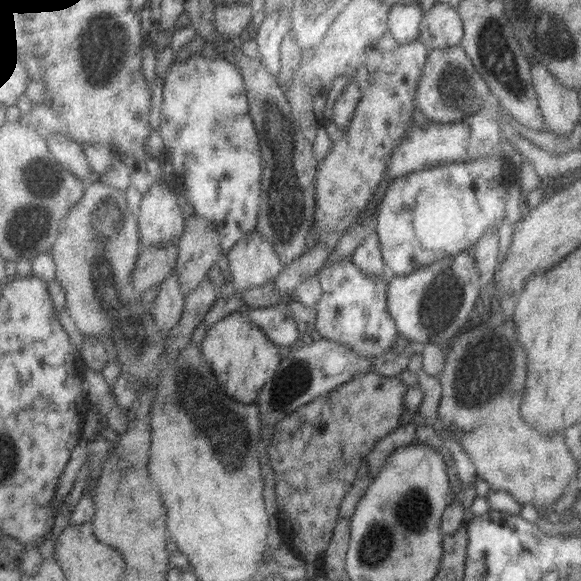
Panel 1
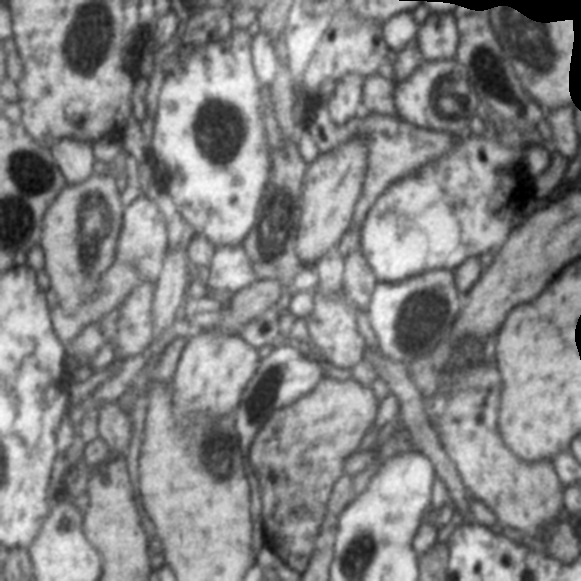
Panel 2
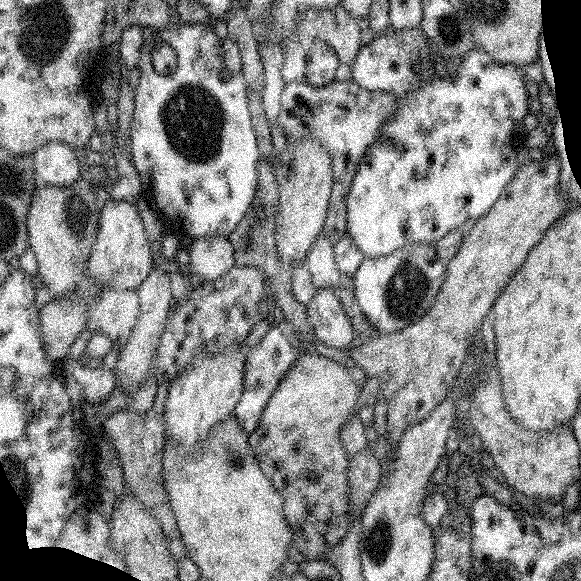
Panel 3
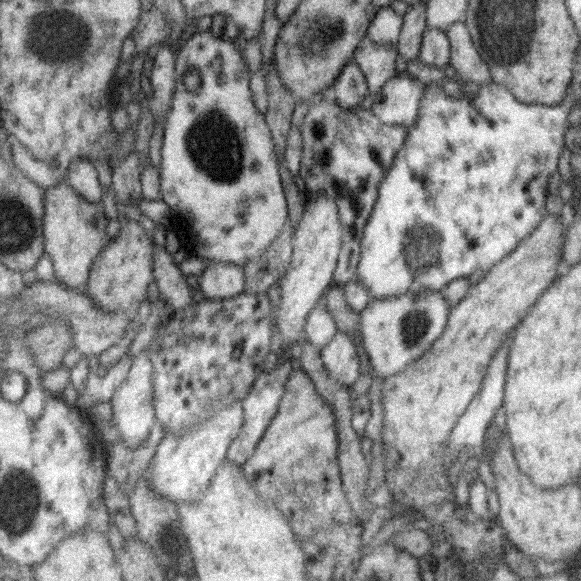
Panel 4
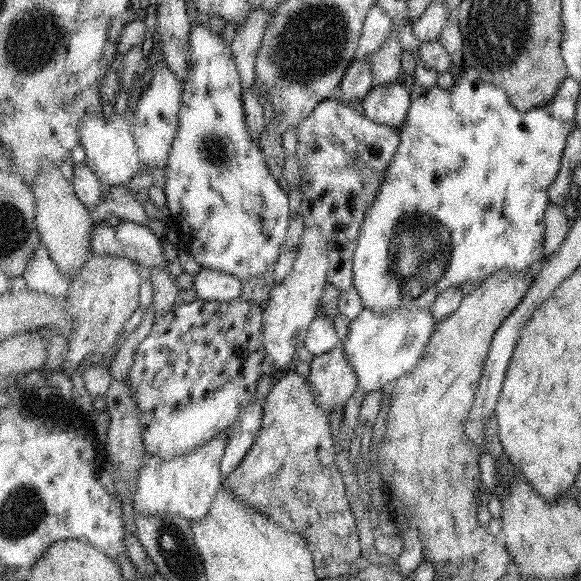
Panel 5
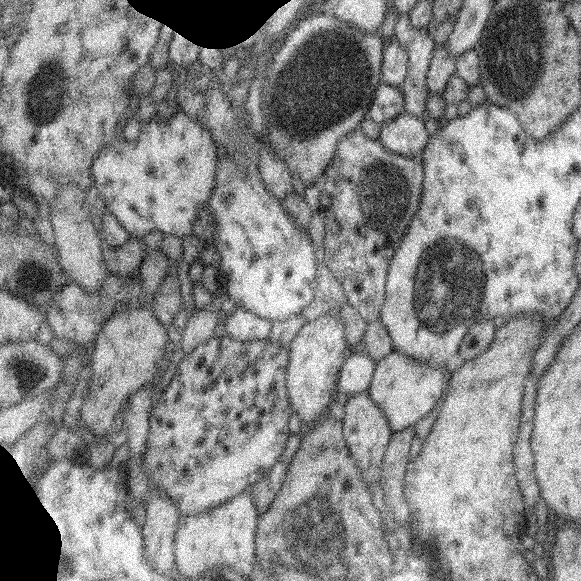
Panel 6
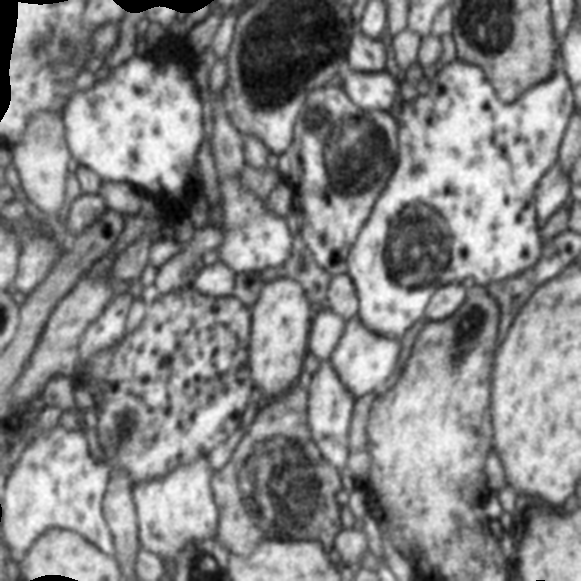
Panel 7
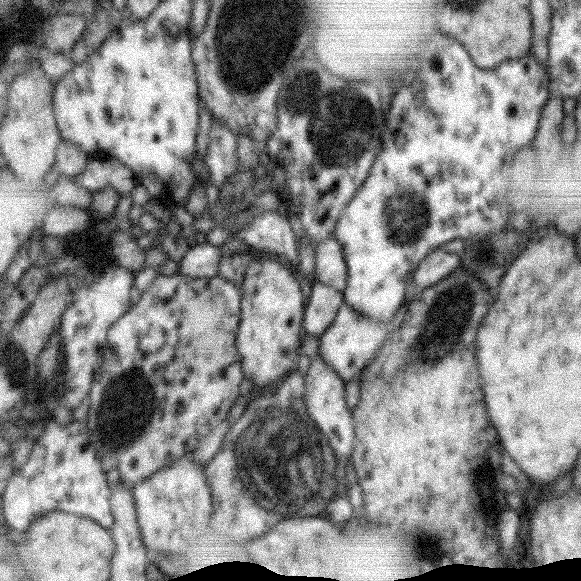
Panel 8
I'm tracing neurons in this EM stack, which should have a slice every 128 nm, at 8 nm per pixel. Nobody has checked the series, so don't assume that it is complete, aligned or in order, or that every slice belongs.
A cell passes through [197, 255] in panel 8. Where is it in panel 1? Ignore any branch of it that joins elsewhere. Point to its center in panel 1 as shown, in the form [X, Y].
[254, 261]

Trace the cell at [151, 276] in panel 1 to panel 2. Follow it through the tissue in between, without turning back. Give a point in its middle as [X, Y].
[121, 279]

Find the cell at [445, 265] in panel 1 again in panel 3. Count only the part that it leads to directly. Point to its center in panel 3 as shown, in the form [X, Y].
[395, 292]

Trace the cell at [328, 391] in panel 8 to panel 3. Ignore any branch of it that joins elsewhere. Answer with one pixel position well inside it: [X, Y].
[332, 326]

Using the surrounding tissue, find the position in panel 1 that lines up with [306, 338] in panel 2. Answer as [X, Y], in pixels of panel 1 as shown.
[318, 337]

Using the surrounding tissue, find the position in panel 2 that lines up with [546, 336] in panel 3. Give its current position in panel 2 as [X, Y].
[544, 386]

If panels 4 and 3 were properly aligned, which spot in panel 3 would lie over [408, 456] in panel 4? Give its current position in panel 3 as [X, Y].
[402, 425]

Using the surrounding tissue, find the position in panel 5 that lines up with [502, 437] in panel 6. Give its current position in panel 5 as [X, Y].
[464, 411]

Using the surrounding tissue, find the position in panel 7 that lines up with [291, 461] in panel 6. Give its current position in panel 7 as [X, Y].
[259, 412]

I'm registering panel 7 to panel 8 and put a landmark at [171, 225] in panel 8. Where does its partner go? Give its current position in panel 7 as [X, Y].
[179, 249]

